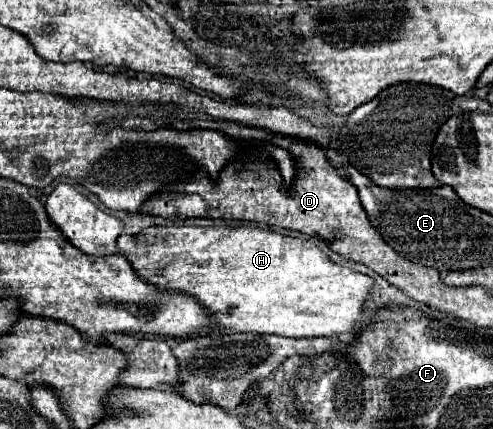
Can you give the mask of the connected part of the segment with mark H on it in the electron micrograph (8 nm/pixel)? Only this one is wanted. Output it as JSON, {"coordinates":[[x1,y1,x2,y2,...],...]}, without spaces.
{"coordinates":[[149,227,137,235,119,235,117,249,121,255,127,257,127,261,131,263,131,267,143,281,155,285,159,291,165,291,165,293,189,295,197,299,203,307,207,307,207,311,211,311,211,317,215,319,213,325,219,327,221,333,275,333,283,337,323,337,323,335,355,333,357,323,359,323,359,313,373,287,371,277,331,263,325,257,325,253,319,247,315,247,315,243,299,239,299,237,289,237,289,235,281,235,275,231,267,231,267,229,257,229,257,227,235,227,235,229,231,227,207,227,207,229,203,227]]}

